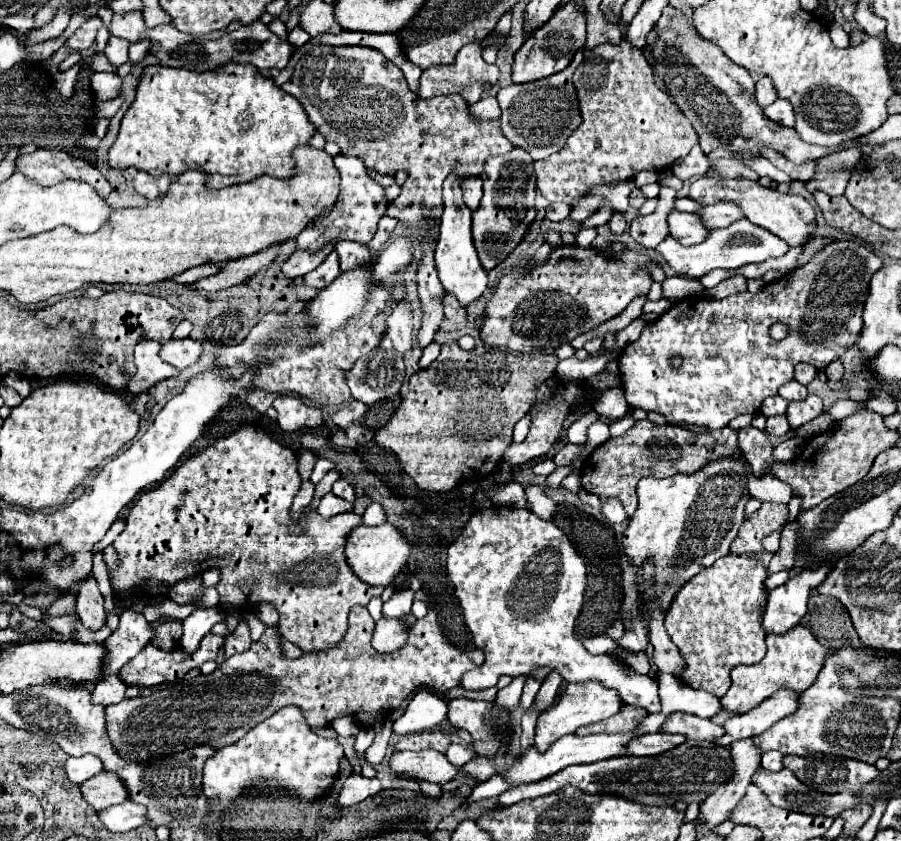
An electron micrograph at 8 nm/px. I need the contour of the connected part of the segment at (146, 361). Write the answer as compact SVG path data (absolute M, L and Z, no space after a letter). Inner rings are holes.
M141 341L135 345L133 355L135 355L137 373L131 377L131 383L127 385L127 389L133 395L147 391L151 385L155 385L161 379L179 375L179 369L175 369L169 363L159 359L159 349L161 349L161 345L155 341Z

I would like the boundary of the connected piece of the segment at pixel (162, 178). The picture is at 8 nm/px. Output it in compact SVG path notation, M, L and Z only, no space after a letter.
M138 171L133 178L135 191L144 197L149 197L149 199L165 195L172 182L172 176L166 174L154 176L145 171Z

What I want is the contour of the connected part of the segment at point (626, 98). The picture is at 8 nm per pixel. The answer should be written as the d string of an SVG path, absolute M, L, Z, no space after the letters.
M619 19L619 27L623 31L623 39L619 45L605 43L603 47L585 49L583 63L575 69L573 85L577 91L579 113L583 119L581 127L571 133L563 149L549 155L549 159L533 163L537 189L551 203L561 201L571 205L573 199L583 197L591 187L613 187L625 179L633 179L641 171L665 171L699 143L699 135L691 127L691 121L679 111L669 95L657 87L651 65L647 63L643 51L635 51L635 47L627 43L627 25L623 23L623 19Z

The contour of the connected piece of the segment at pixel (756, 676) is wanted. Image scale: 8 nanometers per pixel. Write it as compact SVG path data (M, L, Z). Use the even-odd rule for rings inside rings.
M803 625L793 627L785 635L767 635L767 655L763 661L757 665L737 665L731 671L731 687L721 697L723 709L731 713L745 713L755 709L761 701L769 699L775 691L791 689L803 693L815 683L827 653L829 651L819 641L815 641L811 631L807 631Z

